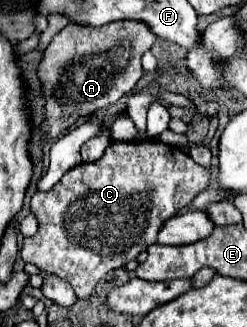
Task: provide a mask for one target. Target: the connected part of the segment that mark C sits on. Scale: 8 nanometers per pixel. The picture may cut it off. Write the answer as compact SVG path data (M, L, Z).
M113 141L99 161L81 163L69 169L51 191L37 191L31 197L31 213L39 221L39 231L23 241L21 259L67 281L79 299L87 299L105 273L125 267L129 261L137 259L141 251L155 243L161 225L207 189L209 179L209 171L197 165L179 147L157 141Z

